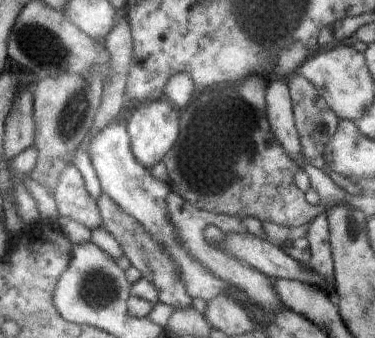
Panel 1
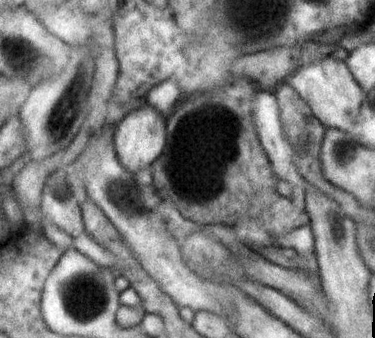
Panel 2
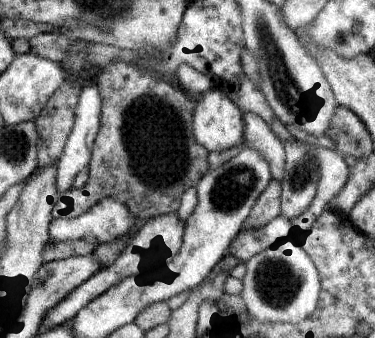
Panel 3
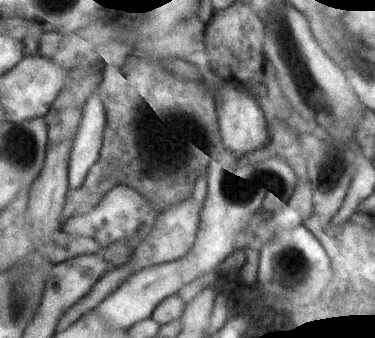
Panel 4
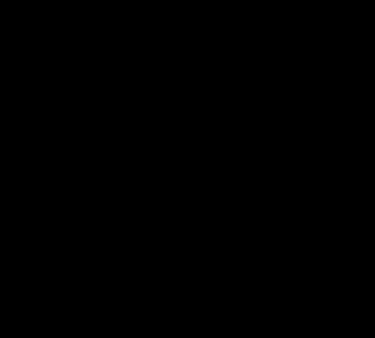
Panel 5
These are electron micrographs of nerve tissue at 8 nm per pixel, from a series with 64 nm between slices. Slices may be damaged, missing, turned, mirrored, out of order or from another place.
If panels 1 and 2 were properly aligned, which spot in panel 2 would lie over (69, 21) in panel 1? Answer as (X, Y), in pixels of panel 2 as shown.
(53, 33)

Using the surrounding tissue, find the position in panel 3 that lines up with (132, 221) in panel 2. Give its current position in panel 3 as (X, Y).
(228, 210)

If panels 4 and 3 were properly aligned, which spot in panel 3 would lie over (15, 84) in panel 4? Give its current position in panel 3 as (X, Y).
(8, 83)

